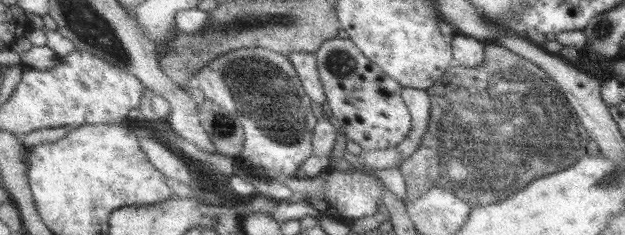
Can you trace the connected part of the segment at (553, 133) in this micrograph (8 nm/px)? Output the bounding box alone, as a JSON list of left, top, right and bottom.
[399,45,590,208]

